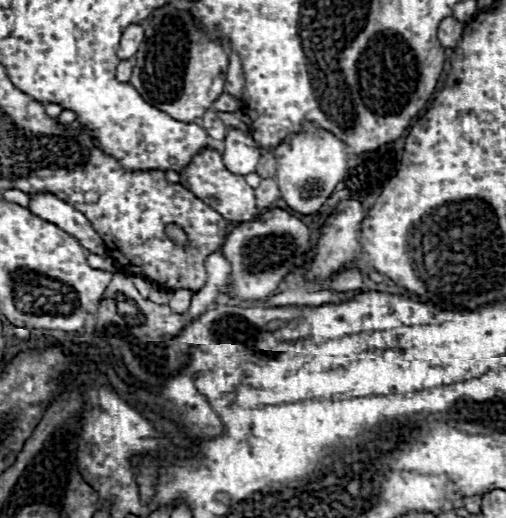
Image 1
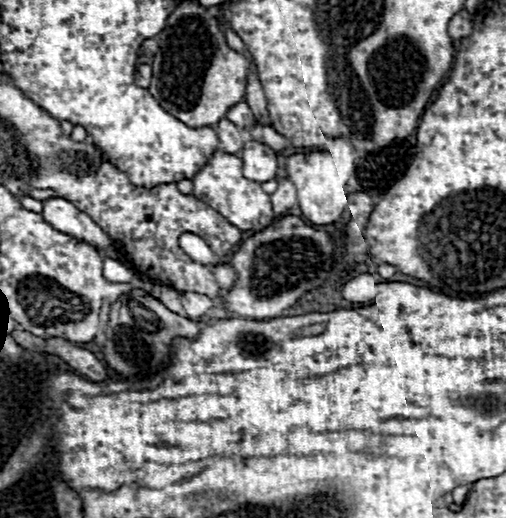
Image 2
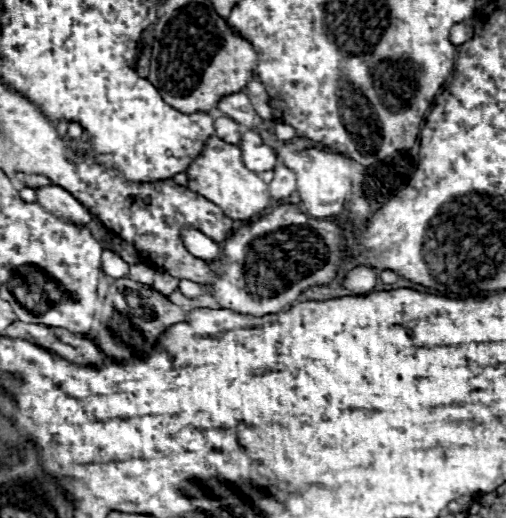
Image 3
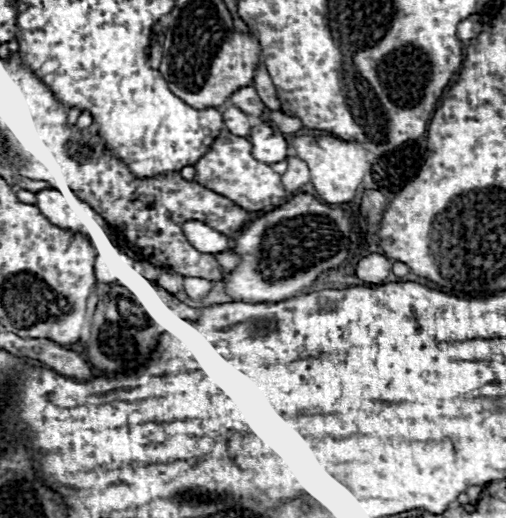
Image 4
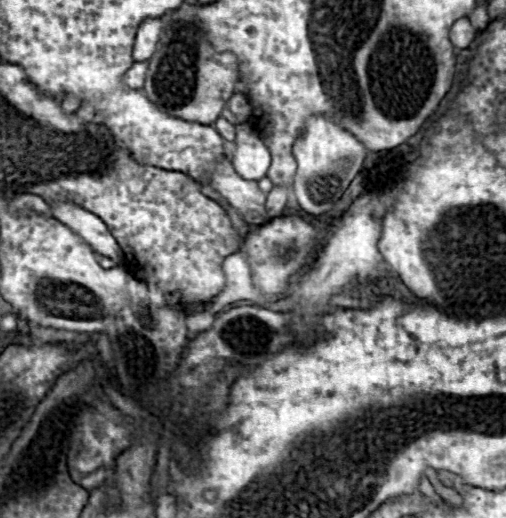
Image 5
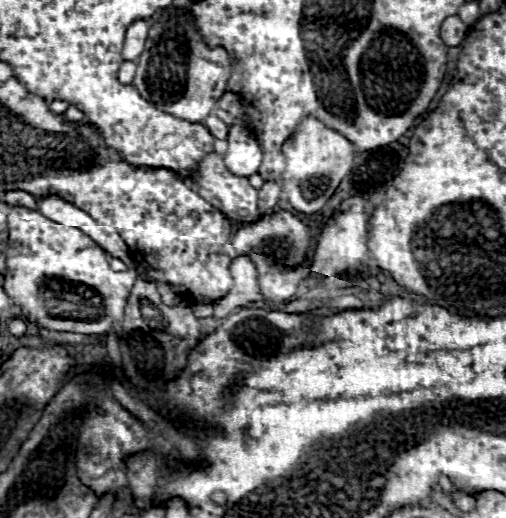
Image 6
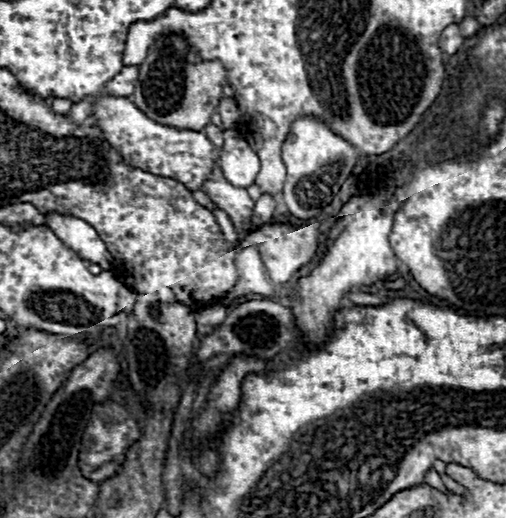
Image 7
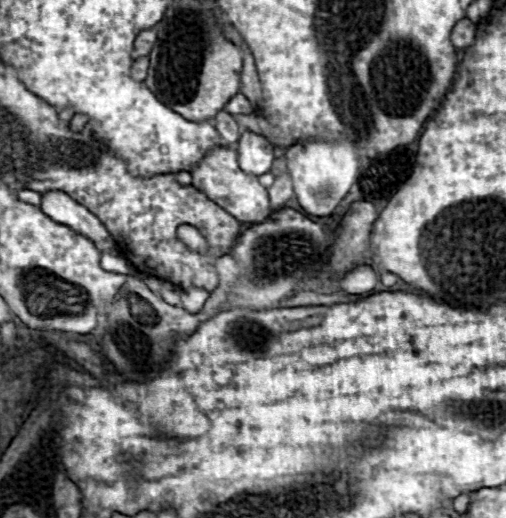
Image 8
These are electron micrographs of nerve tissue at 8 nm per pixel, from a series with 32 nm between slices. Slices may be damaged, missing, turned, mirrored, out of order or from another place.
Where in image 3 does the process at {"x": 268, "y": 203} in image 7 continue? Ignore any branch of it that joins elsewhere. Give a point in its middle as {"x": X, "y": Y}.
{"x": 285, "y": 181}

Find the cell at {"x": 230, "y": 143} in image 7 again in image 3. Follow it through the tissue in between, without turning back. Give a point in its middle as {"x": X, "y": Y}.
{"x": 257, "y": 157}

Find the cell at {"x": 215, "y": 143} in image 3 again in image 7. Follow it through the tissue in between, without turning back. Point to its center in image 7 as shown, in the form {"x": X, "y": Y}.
{"x": 235, "y": 201}

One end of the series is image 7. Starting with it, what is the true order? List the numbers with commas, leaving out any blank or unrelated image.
7, 5, 6, 1, 8, 2, 4, 3

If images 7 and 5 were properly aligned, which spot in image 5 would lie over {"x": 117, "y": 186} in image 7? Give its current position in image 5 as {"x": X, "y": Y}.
{"x": 127, "y": 180}

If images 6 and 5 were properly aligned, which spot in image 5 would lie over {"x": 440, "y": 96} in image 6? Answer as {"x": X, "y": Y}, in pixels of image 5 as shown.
{"x": 450, "y": 98}

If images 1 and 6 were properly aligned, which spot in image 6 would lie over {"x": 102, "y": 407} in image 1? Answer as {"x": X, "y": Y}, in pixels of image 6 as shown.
{"x": 99, "y": 407}

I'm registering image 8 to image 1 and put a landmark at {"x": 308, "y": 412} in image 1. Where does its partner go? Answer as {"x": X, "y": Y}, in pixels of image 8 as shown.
{"x": 295, "y": 410}

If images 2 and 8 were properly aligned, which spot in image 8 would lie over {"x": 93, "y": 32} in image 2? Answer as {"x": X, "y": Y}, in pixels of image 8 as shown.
{"x": 90, "y": 24}

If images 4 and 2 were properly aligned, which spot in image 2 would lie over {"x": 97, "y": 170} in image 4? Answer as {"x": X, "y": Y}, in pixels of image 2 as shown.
{"x": 96, "y": 181}

